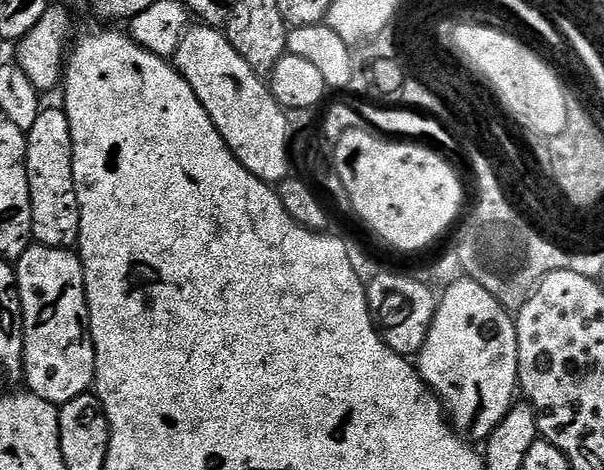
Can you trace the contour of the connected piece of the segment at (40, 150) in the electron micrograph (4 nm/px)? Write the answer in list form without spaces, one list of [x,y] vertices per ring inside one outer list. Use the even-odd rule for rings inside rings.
[[[63,108],[41,109],[34,128],[26,132],[26,176],[30,184],[32,237],[41,246],[75,247],[80,240],[80,209],[74,188],[74,160],[70,120]]]

